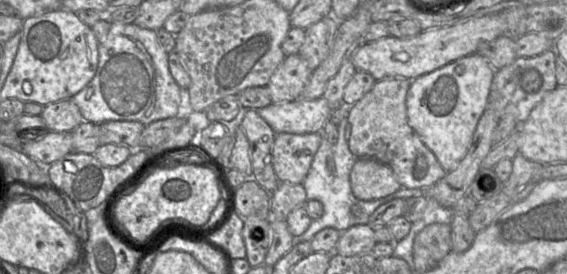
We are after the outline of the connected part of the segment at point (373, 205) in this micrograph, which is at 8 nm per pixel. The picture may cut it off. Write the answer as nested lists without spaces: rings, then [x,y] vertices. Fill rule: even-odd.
[[[343,122],[342,125],[338,125],[338,139],[335,144],[330,143],[326,136],[322,136],[321,144],[303,181],[303,186],[307,199],[320,201],[323,204],[324,213],[320,218],[311,222],[305,233],[295,237],[295,243],[311,241],[314,235],[324,228],[335,228],[343,232],[354,225],[368,224],[372,213],[381,205],[397,198],[409,199],[424,195],[425,189],[401,187],[398,191],[377,200],[364,201],[356,198],[351,189],[350,173],[357,157],[350,151],[348,142],[345,139],[345,127],[347,123]],[[328,156],[333,156],[335,172],[331,172],[328,169]],[[352,205],[357,205],[360,208],[360,215],[355,216],[351,213]]]

